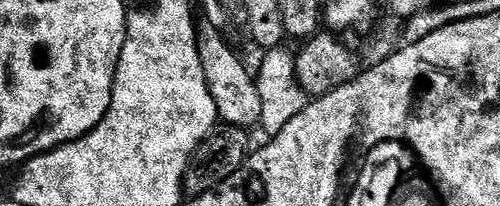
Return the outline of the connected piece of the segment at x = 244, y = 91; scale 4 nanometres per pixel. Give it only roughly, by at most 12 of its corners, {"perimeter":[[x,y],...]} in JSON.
{"perimeter":[[197,29],[201,67],[219,121],[232,129],[260,124],[252,70],[220,30]]}

